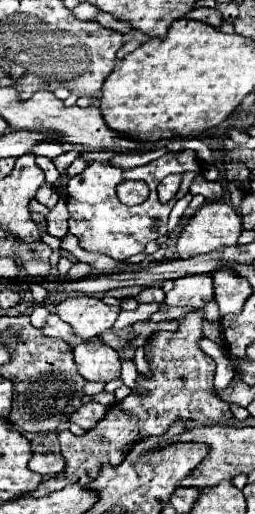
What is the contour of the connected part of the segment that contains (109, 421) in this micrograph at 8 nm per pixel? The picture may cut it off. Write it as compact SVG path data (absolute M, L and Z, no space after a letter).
M198 311L188 313L186 319L180 319L178 331L174 333L160 331L154 337L150 337L146 355L150 355L148 365L152 377L140 375L136 381L140 387L146 387L150 393L148 395L132 393L124 401L112 405L108 409L108 415L82 437L72 435L70 431L62 431L58 437L60 437L62 455L66 459L66 471L48 481L42 481L40 487L30 495L44 497L72 483L80 483L80 487L86 487L90 481L98 477L102 465L106 463L120 465L130 445L150 435L164 435L168 427L176 421L190 419L212 425L212 423L226 423L228 419L232 419L228 403L212 395L216 361L198 347L198 341L202 339L202 319L204 319L202 313Z

